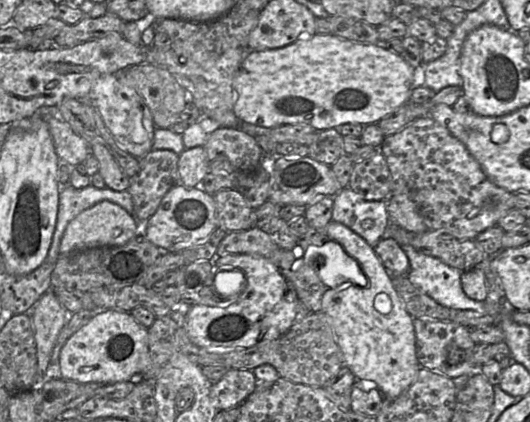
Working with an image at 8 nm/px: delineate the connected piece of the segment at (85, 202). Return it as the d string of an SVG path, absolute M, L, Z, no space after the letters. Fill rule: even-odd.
M71 185L60 186L56 225L45 260L56 264L60 256L60 242L69 222L82 211L101 201L113 202L126 210L130 215L134 215L132 198L127 190L114 191L107 187L98 189L92 185L82 189L76 189Z

